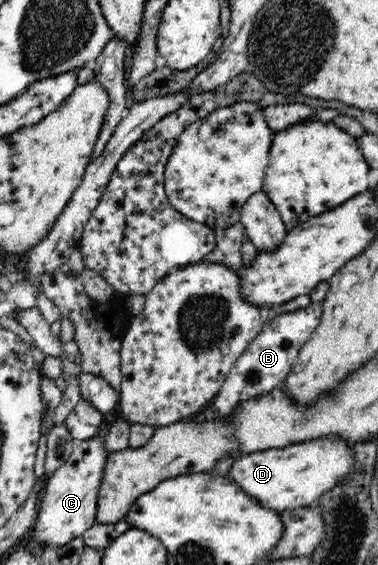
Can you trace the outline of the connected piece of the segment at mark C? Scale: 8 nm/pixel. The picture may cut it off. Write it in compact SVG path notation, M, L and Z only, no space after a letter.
M94 436L84 441L74 443L74 451L70 453L66 463L57 469L45 485L44 493L41 495L37 521L34 524L34 539L38 547L44 545L66 545L72 539L81 538L82 534L97 523L98 494L103 480L103 471L106 467L106 458L109 452L105 448L105 438Z

